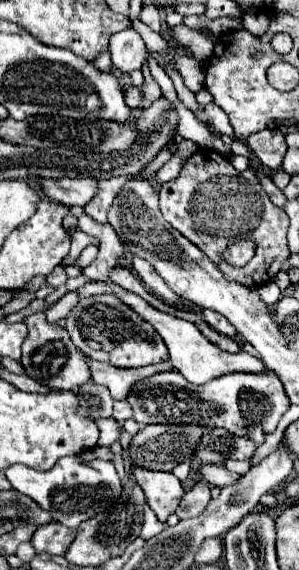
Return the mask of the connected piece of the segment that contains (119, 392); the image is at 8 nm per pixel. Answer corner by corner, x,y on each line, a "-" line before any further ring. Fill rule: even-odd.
89,361
89,367
91,367
91,379
99,385
109,387
111,397
115,401
125,401
129,391
133,389
133,383
139,383
141,379
147,379
161,371
175,371
171,361
157,363
157,365
145,365
145,367
137,367
137,369
119,369
109,363

